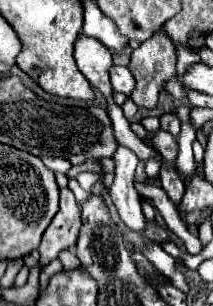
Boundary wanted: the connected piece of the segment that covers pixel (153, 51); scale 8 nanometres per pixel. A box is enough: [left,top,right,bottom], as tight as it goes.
[130,28,176,108]

